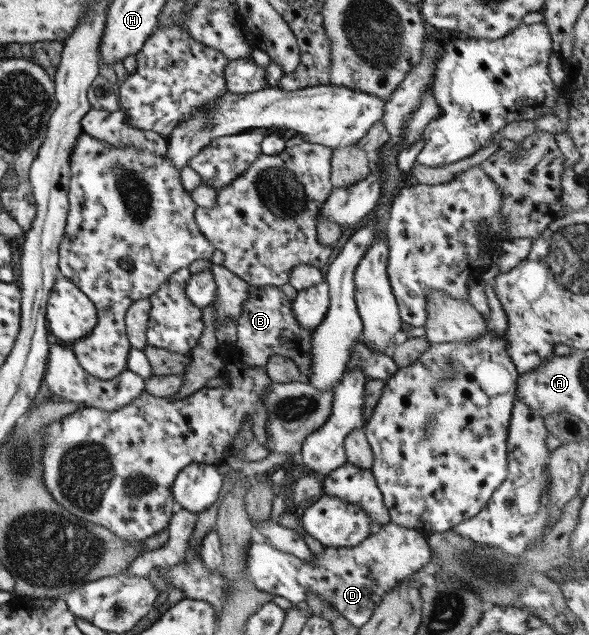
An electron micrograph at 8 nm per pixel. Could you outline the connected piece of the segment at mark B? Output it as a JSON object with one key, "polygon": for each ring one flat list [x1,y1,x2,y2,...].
{"polygon":[[252,286,248,288,247,298,243,301,242,309,235,320,236,340,231,349,237,352,244,363,249,366,263,367,266,360,273,355,290,358,296,365,300,374,299,380,303,383,310,380,310,350,311,329,304,329,293,316,290,301,285,298,283,291,275,286]]}

